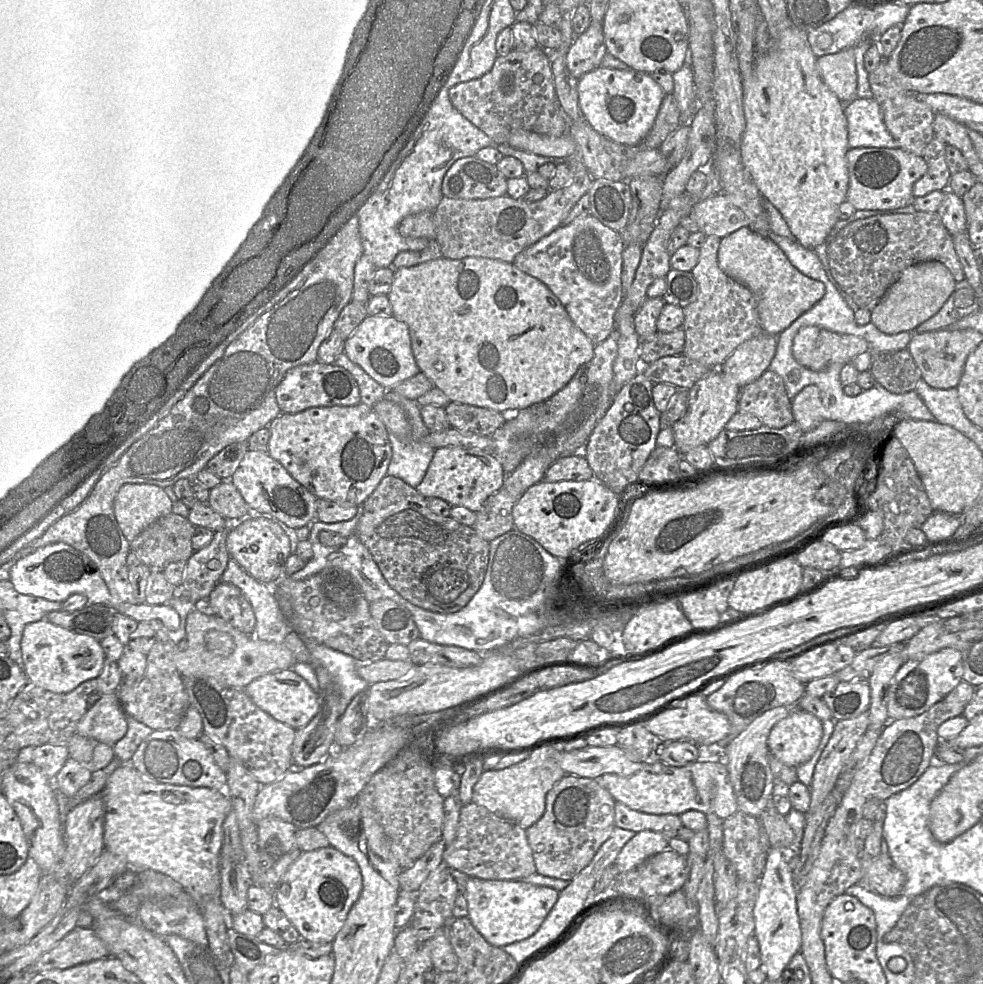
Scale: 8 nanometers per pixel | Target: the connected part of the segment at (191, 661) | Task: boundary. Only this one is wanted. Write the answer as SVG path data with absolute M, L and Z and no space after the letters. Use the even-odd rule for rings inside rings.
M194 608L186 617L185 627L187 641L185 650L181 650L162 631L157 631L155 636L157 641L164 643L182 678L211 677L220 684L245 689L248 684L265 674L291 669L295 663L298 663L284 643L262 641L254 635L247 635L217 615L205 615ZM211 630L225 632L233 638L235 648L232 654L223 657L208 650L205 636Z

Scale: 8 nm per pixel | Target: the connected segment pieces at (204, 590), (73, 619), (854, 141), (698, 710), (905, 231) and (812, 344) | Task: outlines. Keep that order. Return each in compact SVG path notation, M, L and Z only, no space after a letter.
M231 524L216 531L210 544L194 551L186 562L182 584L177 595L192 603L208 599L211 591L220 582L230 556L226 548L226 538Z
M87 604L73 612L54 611L47 614L45 618L71 632L101 641L114 635L114 615L115 611L105 605Z
M855 98L844 105L848 123L849 148L879 147L899 148L898 142L887 130L878 102L870 99Z
M695 695L675 700L632 725L642 724L664 741L689 740L696 745L722 744L731 739L731 724L721 712L711 708L705 696Z
M915 211L859 219L849 223L833 239L827 238L824 243L833 278L859 308L869 311L877 306L901 272L917 263L939 261L950 270L956 282L966 279L952 235L937 212Z
M817 326L798 330L793 340L793 356L802 366L823 371L832 364L848 364L859 354L870 350L864 338L838 334Z

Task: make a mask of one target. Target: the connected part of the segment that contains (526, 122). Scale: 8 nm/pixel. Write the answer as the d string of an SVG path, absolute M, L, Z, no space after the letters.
M537 46L529 51L518 51L512 49L509 53L505 55L498 55L493 67L489 72L484 74L482 77L473 79L467 82L462 82L453 86L449 91L449 99L452 106L467 120L469 120L473 125L478 129L483 131L495 145L508 144L510 135L514 131L523 130L527 132L536 133L539 135L544 135L548 137L561 137L569 132L569 120L566 118L564 113L561 110L561 107L558 103L554 82L553 82L553 73L550 66L549 52Z

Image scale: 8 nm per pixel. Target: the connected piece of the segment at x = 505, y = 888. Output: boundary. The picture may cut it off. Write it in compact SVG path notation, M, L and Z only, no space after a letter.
M469 877L464 884L468 919L482 937L495 947L503 947L531 937L557 902L559 892L547 886L521 880L484 880Z

